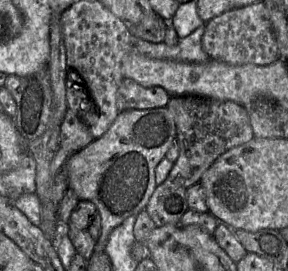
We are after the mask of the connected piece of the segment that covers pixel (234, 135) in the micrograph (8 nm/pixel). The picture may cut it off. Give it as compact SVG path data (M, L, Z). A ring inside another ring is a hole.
M171 96L167 106L177 131L179 156L166 180L157 185L145 211L156 227L177 225L188 210L187 189L199 183L204 172L226 151L254 138L247 109L233 101L199 96Z

